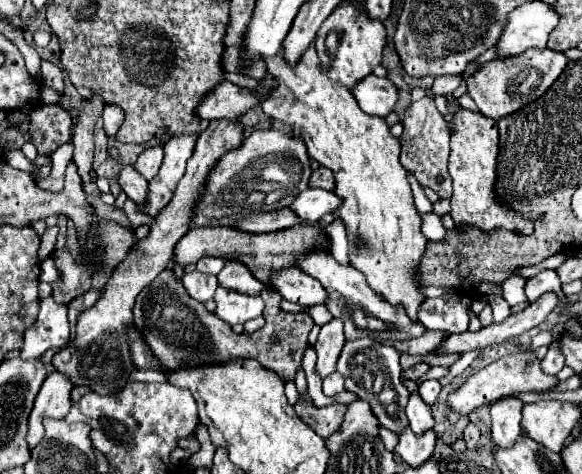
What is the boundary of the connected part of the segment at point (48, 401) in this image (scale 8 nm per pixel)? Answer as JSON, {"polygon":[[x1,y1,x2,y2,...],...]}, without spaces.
{"polygon":[[51,372,47,376,47,380,43,382,37,398,35,398,35,406,29,414,29,430,27,430,27,446,29,450,33,450,39,440,43,438,43,430,41,430,41,420,45,416,49,418,65,418,69,408,71,408,71,392,73,384,69,382,69,378,65,378,59,372]]}

